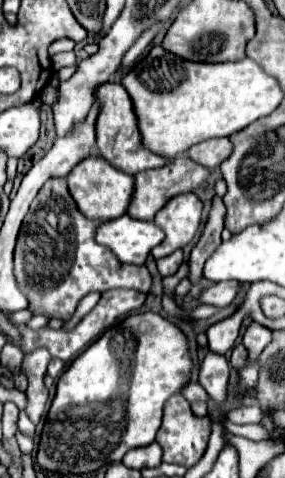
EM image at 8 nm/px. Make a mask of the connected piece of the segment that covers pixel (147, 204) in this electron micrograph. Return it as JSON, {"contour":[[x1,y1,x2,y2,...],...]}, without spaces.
{"contour":[[185,154,177,156,173,162,169,160,165,166,155,168,155,170,143,170,139,174,135,174,135,190,131,196,131,204,127,208,127,214,131,214,131,218,139,218,139,220,153,220,153,216,167,204,169,198,173,198,175,194,183,194,183,192,191,192,195,190,201,182,205,182,209,176,209,170,191,162]]}

